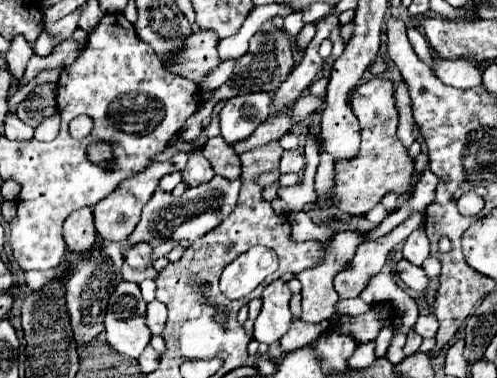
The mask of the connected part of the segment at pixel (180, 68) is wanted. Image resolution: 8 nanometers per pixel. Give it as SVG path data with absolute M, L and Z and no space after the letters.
M193 30L189 42L185 42L185 50L177 62L165 62L165 66L183 78L199 84L209 72L213 72L221 58L217 54L217 36L211 30Z

